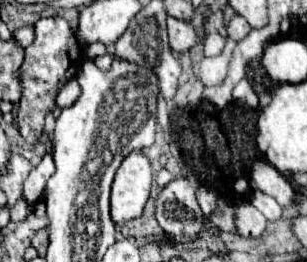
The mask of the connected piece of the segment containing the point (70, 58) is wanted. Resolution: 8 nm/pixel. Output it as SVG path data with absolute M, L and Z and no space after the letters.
M61 16L41 18L35 22L35 40L25 48L25 60L19 68L19 80L23 96L17 110L17 126L25 142L33 144L43 134L43 120L55 108L55 96L65 86L67 80L75 78L85 60L85 52L79 46L67 20Z

